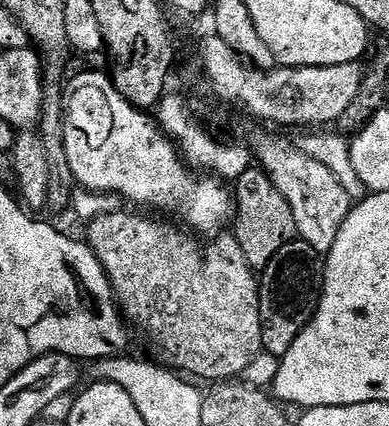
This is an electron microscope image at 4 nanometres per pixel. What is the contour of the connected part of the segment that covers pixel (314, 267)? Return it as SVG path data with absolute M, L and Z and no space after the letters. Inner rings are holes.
M298 237L281 249L277 257L262 268L259 280L259 304L261 305L261 333L263 351L282 357L289 353L293 341L309 325L323 296L323 269L325 259L311 244Z

